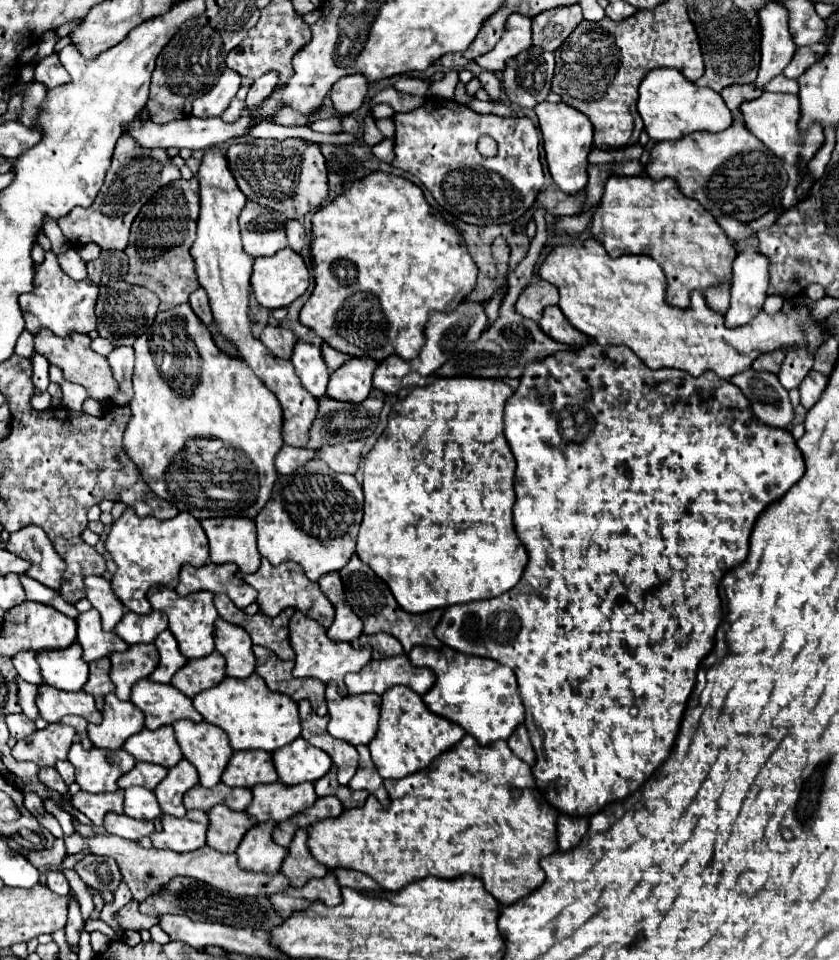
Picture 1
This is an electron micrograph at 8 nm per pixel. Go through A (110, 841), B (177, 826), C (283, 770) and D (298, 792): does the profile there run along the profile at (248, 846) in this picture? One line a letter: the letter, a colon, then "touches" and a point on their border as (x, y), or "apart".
A: touches (250, 869)
B: apart
C: apart
D: touches (269, 820)

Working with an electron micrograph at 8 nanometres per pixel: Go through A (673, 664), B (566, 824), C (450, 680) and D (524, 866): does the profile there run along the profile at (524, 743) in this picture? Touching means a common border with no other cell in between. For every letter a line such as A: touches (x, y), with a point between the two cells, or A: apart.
A: touches (531, 744)
B: apart
C: touches (513, 732)
D: touches (515, 754)

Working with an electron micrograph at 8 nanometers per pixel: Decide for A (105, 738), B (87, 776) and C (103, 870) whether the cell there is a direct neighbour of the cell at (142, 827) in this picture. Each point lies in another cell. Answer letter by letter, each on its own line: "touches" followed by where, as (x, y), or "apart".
A: apart
B: apart
C: apart

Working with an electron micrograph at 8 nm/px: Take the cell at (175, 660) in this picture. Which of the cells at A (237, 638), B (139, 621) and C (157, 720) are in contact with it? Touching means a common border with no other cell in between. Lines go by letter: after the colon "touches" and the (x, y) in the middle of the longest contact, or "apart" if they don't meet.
A: apart
B: touches (159, 634)
C: touches (157, 683)

